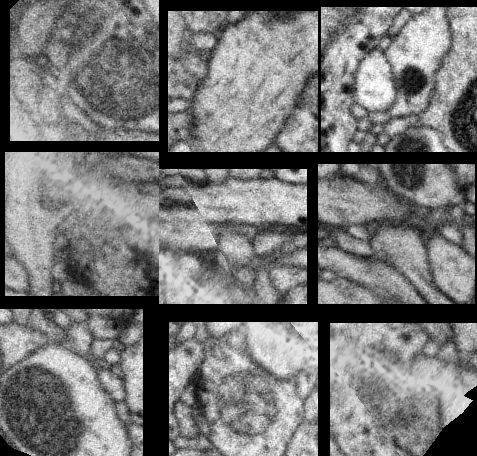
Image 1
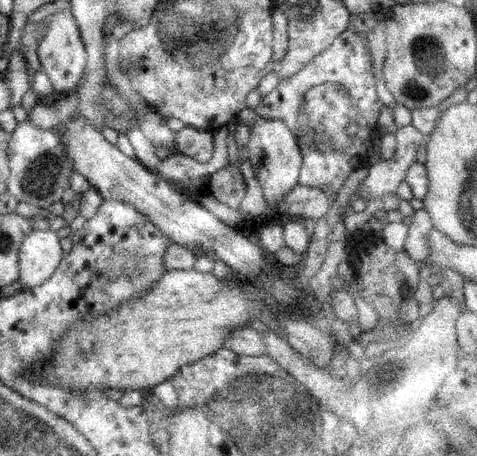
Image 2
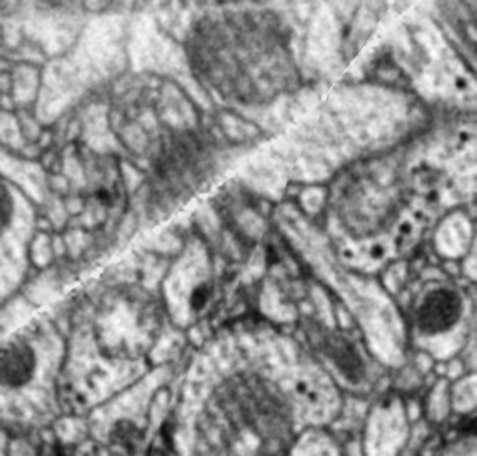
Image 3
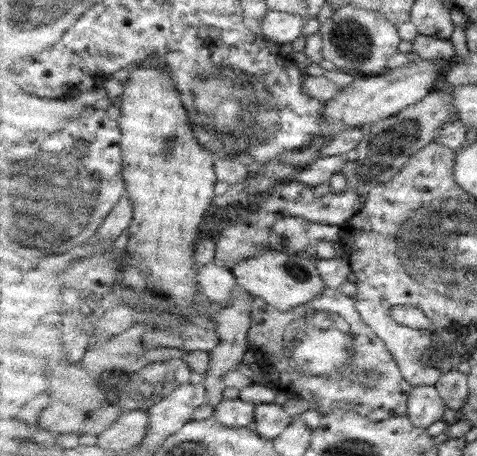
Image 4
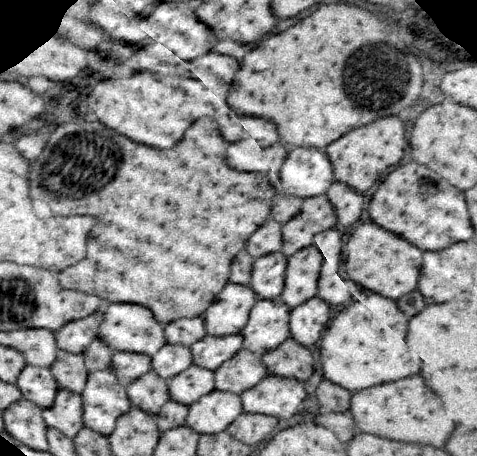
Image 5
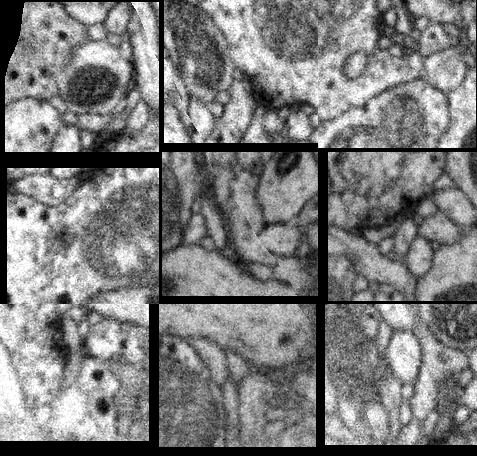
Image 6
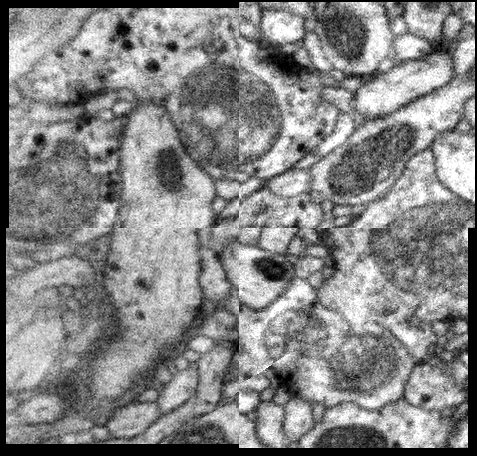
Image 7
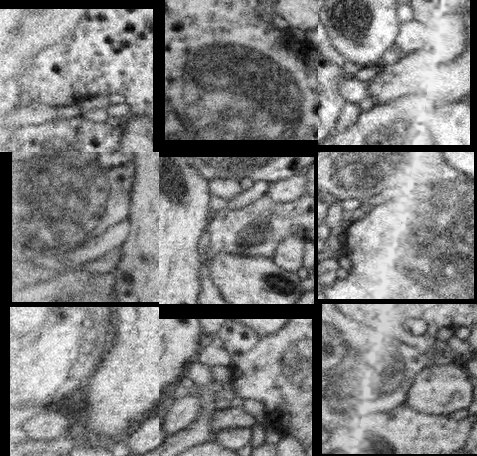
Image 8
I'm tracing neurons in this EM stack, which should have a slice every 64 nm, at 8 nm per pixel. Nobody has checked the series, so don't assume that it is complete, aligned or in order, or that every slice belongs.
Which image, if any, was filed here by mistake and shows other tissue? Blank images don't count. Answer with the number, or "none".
5

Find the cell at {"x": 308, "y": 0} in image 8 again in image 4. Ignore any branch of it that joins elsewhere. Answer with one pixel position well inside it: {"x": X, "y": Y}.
{"x": 282, "y": 28}

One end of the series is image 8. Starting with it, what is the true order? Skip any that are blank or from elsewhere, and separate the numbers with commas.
8, 7, 6, 4, 3, 2, 1

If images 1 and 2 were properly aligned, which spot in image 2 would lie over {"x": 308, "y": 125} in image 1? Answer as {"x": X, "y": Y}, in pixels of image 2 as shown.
{"x": 122, "y": 269}

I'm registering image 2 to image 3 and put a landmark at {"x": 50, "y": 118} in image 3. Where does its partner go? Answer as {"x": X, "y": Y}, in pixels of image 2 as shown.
{"x": 437, "y": 312}

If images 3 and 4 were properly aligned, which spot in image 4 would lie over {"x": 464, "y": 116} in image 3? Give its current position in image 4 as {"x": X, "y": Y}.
{"x": 154, "y": 10}

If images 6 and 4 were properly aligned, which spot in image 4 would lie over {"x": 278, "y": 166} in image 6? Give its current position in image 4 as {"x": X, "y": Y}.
{"x": 287, "y": 264}

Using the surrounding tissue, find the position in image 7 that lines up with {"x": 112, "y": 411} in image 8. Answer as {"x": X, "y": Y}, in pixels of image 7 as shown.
{"x": 100, "y": 395}

